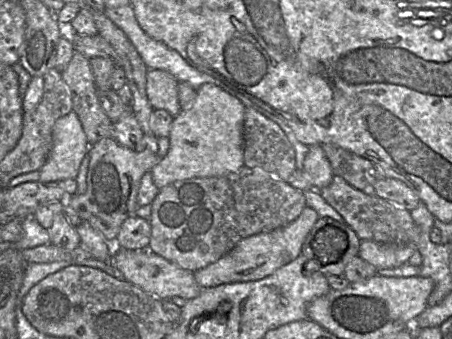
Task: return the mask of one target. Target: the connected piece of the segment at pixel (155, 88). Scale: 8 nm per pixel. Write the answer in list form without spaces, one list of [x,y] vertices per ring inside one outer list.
[[[161,70],[147,72],[146,93],[154,109],[163,109],[173,117],[182,110],[178,98],[179,81],[170,73]]]

